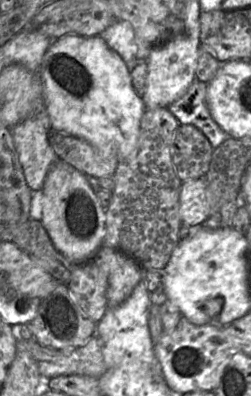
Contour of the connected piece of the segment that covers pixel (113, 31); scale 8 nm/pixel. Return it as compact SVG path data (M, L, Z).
M116 20L99 35L131 69L136 65L137 45L132 25L127 21Z

